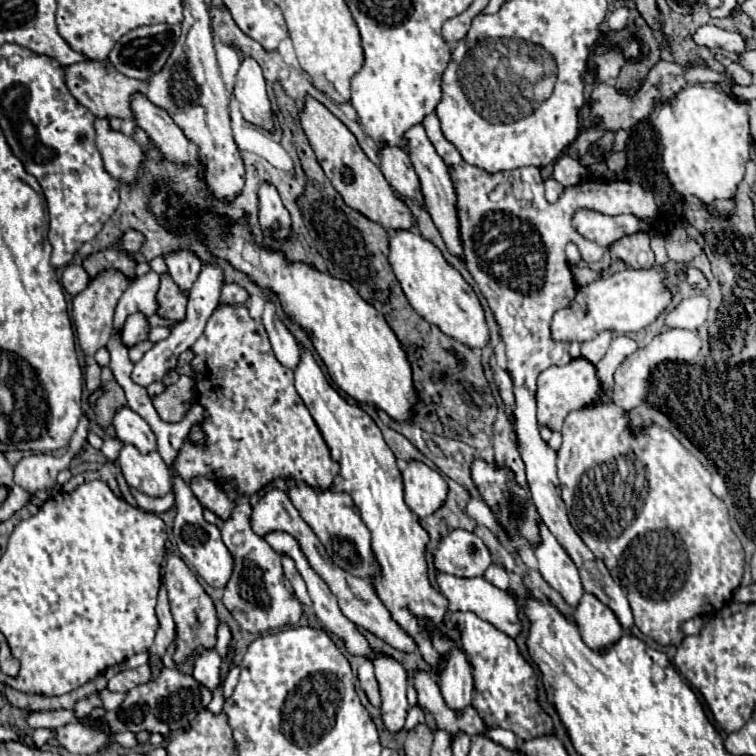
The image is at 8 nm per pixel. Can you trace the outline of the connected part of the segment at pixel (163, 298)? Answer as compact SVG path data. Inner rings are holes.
M161 274L161 286L157 292L157 316L173 322L181 322L185 318L185 306L187 306L187 296L183 290L173 282L169 274Z

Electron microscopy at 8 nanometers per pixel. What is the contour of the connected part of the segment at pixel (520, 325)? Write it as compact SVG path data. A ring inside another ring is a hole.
M429 114L423 120L423 126L437 154L443 158L451 174L453 188L457 190L457 218L465 266L471 272L473 280L479 284L481 294L487 298L507 348L507 370L513 378L515 394L515 434L519 454L527 466L527 482L535 508L551 534L559 540L559 544L567 550L567 554L579 568L585 592L591 592L603 604L607 604L619 618L621 626L629 630L633 626L633 614L625 592L613 582L605 564L585 546L585 542L581 542L567 518L567 508L561 500L561 488L555 468L557 452L539 434L535 382L537 376L549 366L565 366L571 362L571 342L557 342L551 338L553 314L557 310L569 308L577 294L577 286L565 258L567 242L575 242L579 246L585 262L599 262L607 250L603 246L597 246L597 242L589 242L585 236L573 230L573 214L577 210L597 210L609 216L633 214L643 222L653 224L659 218L653 194L635 182L617 180L607 184L603 180L585 180L579 186L565 188L565 194L555 204L549 204L543 196L543 178L539 174L539 168L525 166L511 172L489 174L471 164L463 166L459 150L441 134L439 118L435 114Z

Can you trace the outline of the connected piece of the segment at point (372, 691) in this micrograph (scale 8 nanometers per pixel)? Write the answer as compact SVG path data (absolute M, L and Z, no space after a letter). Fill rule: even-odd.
M365 660L365 662L359 666L359 684L361 684L363 692L367 694L369 702L371 702L373 706L381 706L379 686L377 686L377 680L375 680L375 674L373 674L373 664L371 664L371 660Z

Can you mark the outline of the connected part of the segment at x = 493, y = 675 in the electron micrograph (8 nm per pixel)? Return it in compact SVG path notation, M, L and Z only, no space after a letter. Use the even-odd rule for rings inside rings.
M451 612L445 616L441 638L433 638L433 646L441 650L441 654L449 656L449 650L457 646L457 650L465 650L469 664L473 666L473 708L489 726L501 726L513 730L517 740L529 740L537 734L551 734L553 720L541 710L537 704L537 680L533 676L531 666L517 650L517 644L505 632L499 632L493 624L481 620L473 612ZM459 628L459 638L451 638L449 632Z

